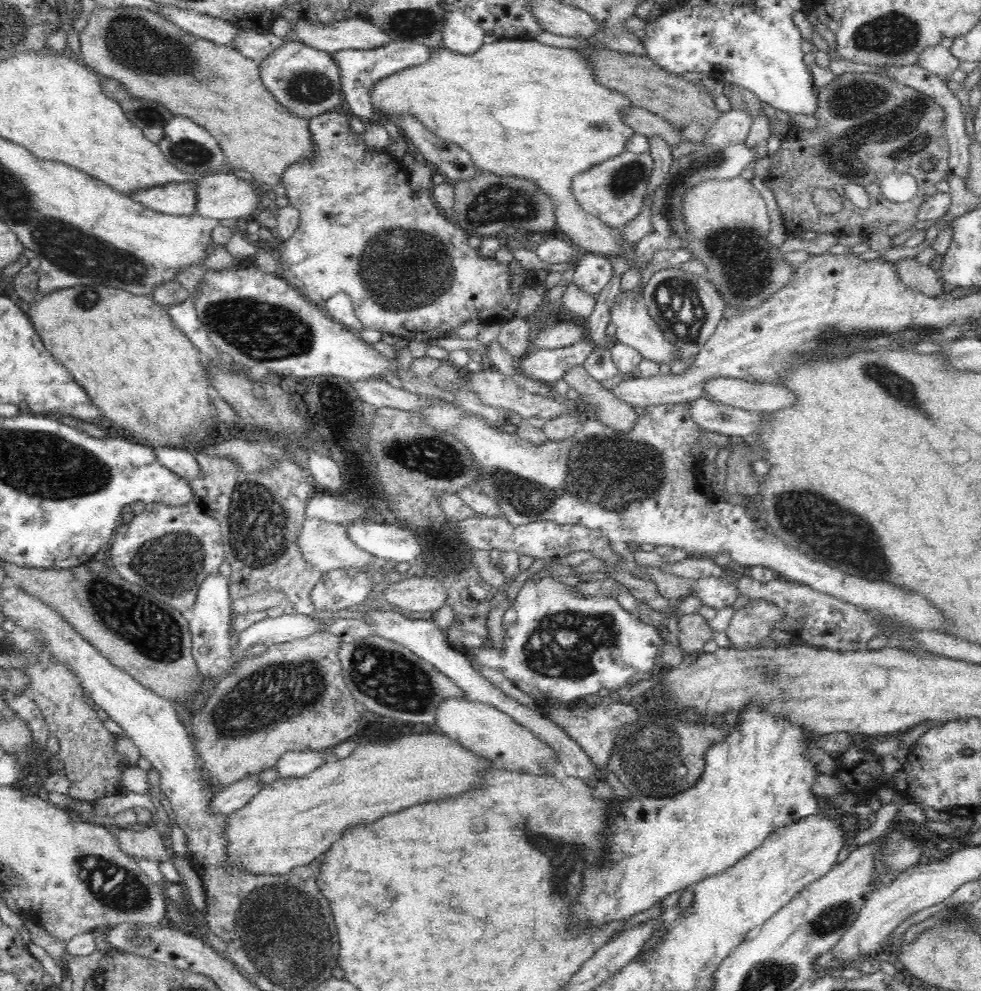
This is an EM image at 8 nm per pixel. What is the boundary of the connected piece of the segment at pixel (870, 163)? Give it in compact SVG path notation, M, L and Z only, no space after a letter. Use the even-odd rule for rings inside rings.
M844 72L830 84L819 89L818 110L814 116L816 123L822 129L827 130L827 135L816 137L808 130L804 131L798 140L794 138L792 142L788 142L785 138L780 150L781 158L770 159L771 168L764 178L765 182L772 185L773 196L781 211L786 230L790 234L796 234L796 228L798 228L800 232L812 230L812 232L830 233L838 237L848 234L869 235L870 233L884 233L891 237L910 228L917 221L916 213L925 198L938 193L938 186L940 186L938 182L945 180L952 172L949 168L949 142L944 126L946 124L944 107L926 93L874 72ZM931 156L938 157L937 170L930 173L920 171L920 162L924 160L923 158ZM900 172L912 174L918 181L918 194L910 202L892 202L881 192L882 179L891 173ZM850 183L861 184L864 187L869 196L868 209L861 209L845 196L844 184ZM816 187L838 191L838 194L842 195L843 210L832 216L819 212L811 200Z

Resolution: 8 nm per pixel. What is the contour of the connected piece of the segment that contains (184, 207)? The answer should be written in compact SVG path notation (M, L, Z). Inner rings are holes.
M168 183L160 187L146 188L130 194L130 197L151 209L176 216L196 213L198 183Z

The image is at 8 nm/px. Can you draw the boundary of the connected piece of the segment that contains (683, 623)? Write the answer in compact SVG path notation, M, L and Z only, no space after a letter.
M699 613L685 614L676 617L678 624L677 638L686 653L699 655L703 647L712 638L712 629L707 620Z

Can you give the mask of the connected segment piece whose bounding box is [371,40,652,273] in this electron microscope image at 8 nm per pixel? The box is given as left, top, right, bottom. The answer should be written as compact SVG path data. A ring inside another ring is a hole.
M498 40L492 43L484 43L482 48L472 56L464 56L463 54L457 54L441 46L432 50L432 60L430 60L430 62L418 66L410 66L394 74L390 74L390 76L386 76L386 78L382 78L378 81L378 84L374 84L371 93L372 106L377 117L383 114L395 121L402 113L408 112L412 115L416 114L416 116L422 120L422 123L426 124L428 128L432 128L434 132L438 133L440 138L446 138L446 140L450 141L454 140L454 142L460 144L464 150L468 150L468 152L472 154L477 168L482 168L498 175L512 175L526 179L534 179L544 193L552 195L552 199L554 199L554 203L556 203L554 207L556 207L556 213L558 213L557 229L562 230L564 234L570 236L571 239L569 242L573 246L578 246L583 252L601 255L604 259L608 258L608 256L612 256L612 258L614 258L614 256L616 256L616 258L624 258L624 260L626 260L626 266L632 271L637 270L642 273L644 270L650 268L650 264L652 264L651 258L648 261L638 260L638 257L636 257L636 248L628 248L628 246L626 246L626 240L624 240L624 236L622 236L622 231L605 226L605 224L596 219L595 216L585 214L585 212L573 202L571 192L569 192L572 177L576 176L576 173L584 172L586 169L590 169L605 161L616 159L616 156L620 156L622 152L626 152L628 142L630 142L630 138L632 138L632 134L634 134L634 129L626 125L626 121L624 121L626 112L634 107L632 99L630 99L628 95L624 95L624 93L616 91L616 89L612 90L600 83L600 81L596 79L596 69L594 69L594 65L590 63L588 55L584 55L580 49L558 48L535 40L526 42L523 40L516 40L516 42L502 42Z

